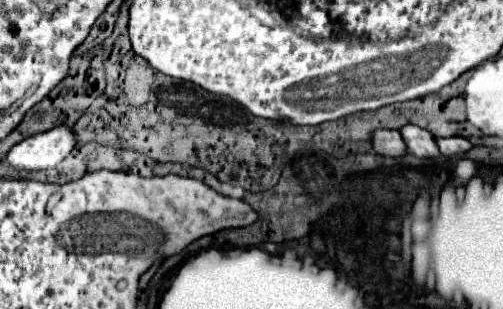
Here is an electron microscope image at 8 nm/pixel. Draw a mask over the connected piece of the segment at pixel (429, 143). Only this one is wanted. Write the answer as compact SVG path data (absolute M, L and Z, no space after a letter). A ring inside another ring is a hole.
M406 124L400 132L402 132L402 136L404 136L406 144L408 144L408 150L414 156L418 156L418 158L438 158L440 156L436 138L428 130L412 126L412 124Z

